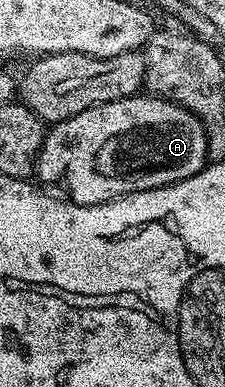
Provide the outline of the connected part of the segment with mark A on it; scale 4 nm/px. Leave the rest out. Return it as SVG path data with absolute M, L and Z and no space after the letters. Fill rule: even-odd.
M139 94L80 110L80 114L53 125L38 151L36 176L43 185L59 184L61 191L76 204L103 204L129 192L143 192L186 180L206 167L209 151L206 128L200 117L163 96Z

